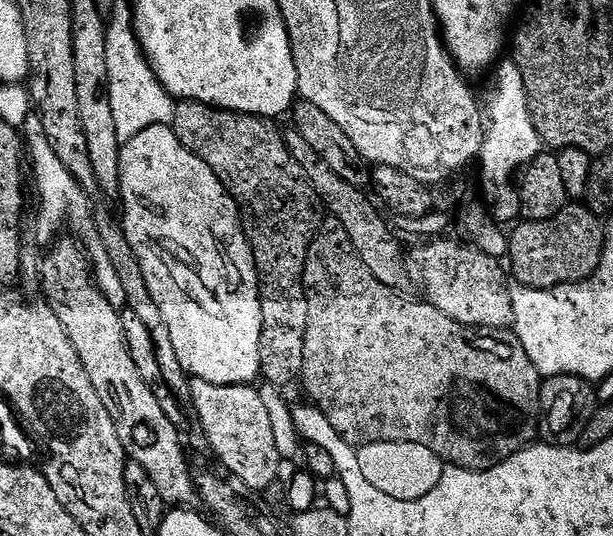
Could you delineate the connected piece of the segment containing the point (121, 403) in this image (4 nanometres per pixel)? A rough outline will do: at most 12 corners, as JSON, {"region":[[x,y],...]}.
{"region":[[61,237],[39,288],[170,508],[196,508],[187,447],[135,365],[86,248]]}

